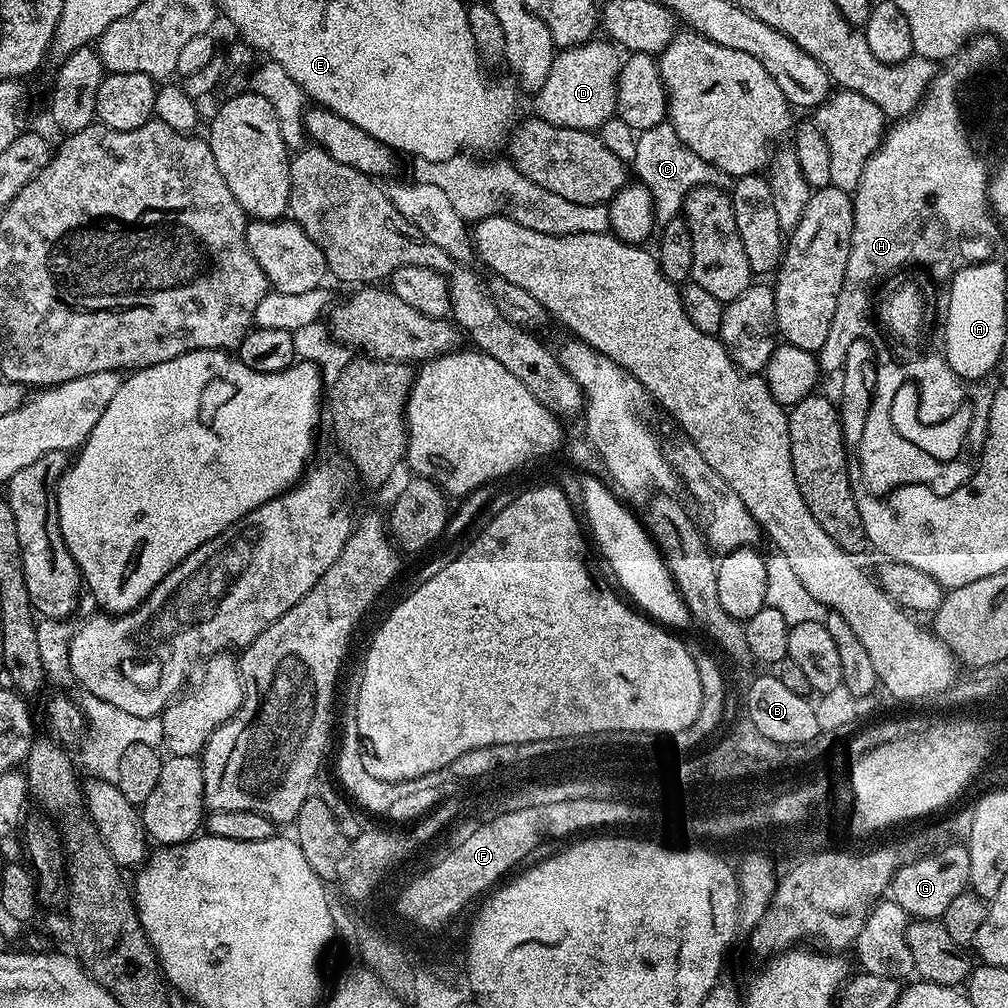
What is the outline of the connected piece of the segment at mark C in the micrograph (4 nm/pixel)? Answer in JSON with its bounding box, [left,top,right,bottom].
[632,120,720,226]

